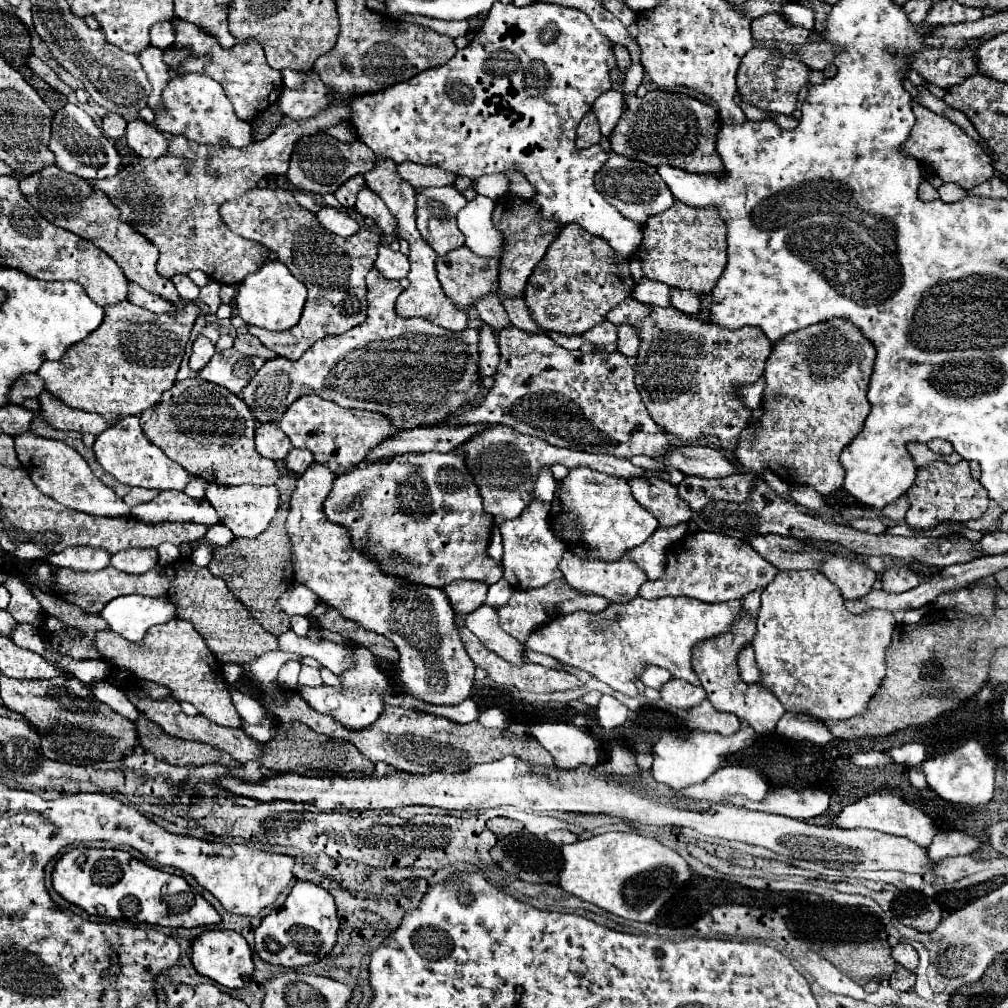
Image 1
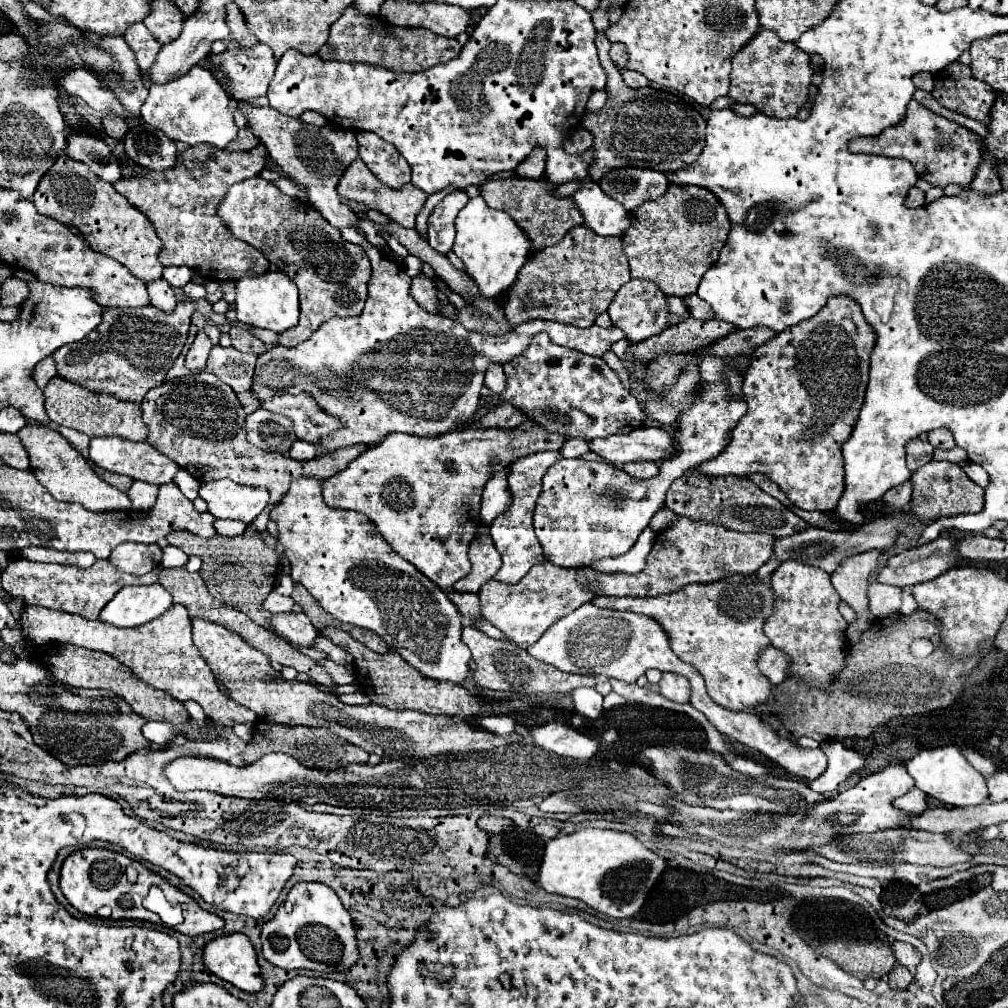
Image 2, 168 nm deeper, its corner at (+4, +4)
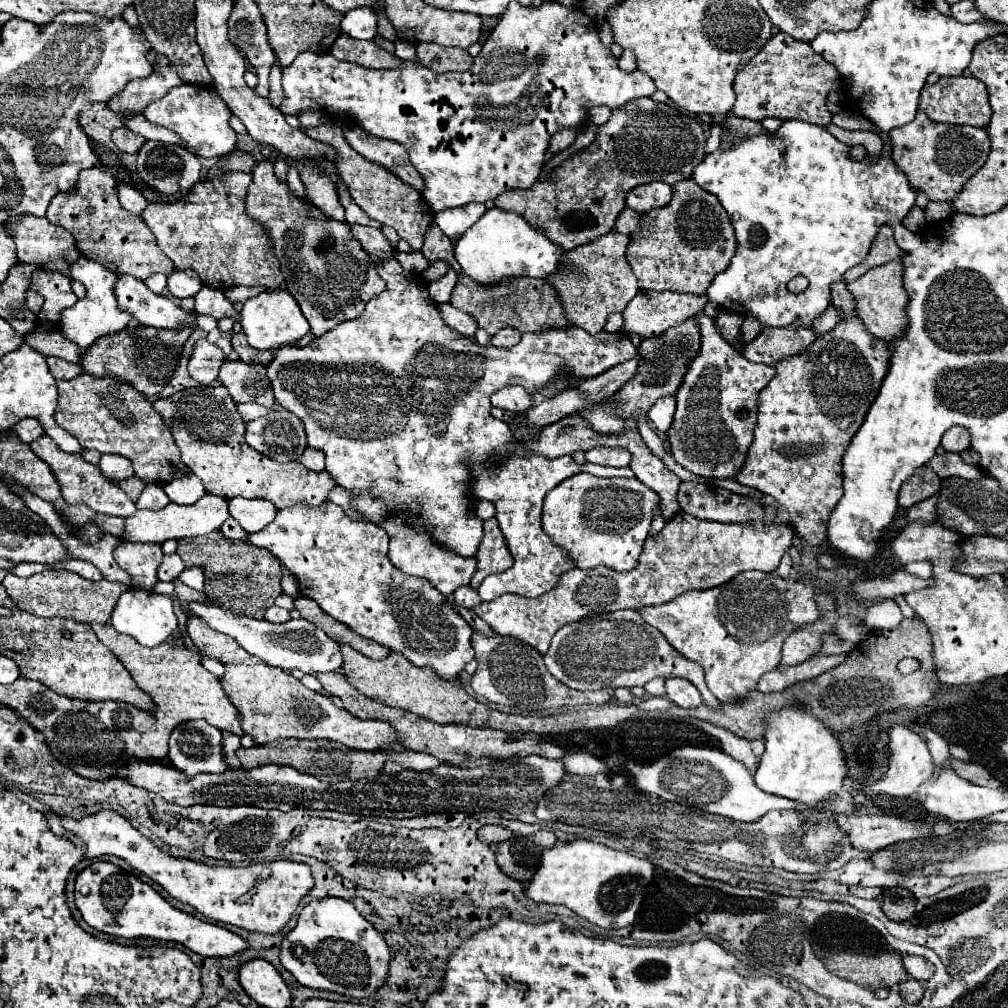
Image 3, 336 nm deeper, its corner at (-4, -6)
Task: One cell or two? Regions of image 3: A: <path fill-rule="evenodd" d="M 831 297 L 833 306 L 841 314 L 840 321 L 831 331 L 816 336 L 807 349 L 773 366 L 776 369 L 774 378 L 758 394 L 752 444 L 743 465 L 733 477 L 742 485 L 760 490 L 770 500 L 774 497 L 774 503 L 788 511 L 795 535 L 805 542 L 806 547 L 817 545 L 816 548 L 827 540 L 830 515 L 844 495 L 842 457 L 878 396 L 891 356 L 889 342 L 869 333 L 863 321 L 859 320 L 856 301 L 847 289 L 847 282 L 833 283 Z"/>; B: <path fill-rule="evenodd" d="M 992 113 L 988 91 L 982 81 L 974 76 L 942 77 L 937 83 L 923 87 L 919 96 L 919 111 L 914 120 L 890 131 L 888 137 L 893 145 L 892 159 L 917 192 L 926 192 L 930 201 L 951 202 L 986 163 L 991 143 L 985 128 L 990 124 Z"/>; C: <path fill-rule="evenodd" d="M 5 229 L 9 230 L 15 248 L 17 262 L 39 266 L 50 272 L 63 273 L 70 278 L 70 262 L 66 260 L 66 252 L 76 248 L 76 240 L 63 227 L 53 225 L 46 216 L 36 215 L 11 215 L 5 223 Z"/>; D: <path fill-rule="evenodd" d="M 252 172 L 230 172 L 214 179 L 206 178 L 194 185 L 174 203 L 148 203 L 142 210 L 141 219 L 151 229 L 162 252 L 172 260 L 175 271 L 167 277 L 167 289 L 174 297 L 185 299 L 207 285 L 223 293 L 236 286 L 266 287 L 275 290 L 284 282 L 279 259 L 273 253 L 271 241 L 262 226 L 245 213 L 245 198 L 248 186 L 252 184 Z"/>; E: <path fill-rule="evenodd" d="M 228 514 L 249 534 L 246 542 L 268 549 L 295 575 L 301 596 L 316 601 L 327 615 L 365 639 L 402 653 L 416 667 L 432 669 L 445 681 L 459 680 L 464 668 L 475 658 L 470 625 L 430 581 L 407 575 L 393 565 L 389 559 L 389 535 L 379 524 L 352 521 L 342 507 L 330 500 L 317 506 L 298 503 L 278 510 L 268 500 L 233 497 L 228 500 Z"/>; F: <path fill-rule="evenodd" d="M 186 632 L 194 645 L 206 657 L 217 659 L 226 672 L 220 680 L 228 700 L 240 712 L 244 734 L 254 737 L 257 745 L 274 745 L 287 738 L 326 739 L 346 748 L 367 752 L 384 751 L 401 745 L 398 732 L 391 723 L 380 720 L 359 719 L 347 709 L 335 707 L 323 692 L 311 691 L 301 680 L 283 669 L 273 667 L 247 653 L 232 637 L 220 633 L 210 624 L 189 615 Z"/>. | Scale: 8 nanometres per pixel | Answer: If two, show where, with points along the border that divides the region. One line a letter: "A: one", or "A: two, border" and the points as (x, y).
A: one
B: two, border (919, 110), (937, 122), (982, 126), (984, 128)
C: one
D: two, border (175, 270), (191, 269), (199, 276), (203, 284)
E: two, border (279, 510), (270, 522), (256, 532), (249, 534)
F: one

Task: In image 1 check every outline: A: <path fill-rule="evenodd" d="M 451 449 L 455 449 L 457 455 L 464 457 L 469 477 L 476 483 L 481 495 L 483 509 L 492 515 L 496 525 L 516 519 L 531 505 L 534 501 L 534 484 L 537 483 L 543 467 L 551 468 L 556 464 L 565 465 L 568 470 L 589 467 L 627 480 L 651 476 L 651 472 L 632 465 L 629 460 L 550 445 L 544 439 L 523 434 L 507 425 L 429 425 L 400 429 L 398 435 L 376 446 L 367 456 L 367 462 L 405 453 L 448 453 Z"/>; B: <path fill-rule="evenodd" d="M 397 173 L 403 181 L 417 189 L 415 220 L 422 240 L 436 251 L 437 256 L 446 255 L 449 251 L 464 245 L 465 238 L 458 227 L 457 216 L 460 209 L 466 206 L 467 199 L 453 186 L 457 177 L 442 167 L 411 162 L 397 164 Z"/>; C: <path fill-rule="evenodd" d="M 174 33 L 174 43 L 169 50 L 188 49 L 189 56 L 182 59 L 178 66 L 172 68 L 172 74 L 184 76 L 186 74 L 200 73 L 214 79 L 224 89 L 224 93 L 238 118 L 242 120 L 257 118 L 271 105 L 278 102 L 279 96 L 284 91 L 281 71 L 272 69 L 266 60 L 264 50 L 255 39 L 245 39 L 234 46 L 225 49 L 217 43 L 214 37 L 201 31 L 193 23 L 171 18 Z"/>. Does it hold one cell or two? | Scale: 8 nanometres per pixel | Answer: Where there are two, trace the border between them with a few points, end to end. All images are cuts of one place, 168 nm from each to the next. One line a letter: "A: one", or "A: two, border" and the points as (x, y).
A: two, border (487, 428), (476, 432), (455, 449)
B: two, border (452, 186), (429, 186), (417, 190)
C: one

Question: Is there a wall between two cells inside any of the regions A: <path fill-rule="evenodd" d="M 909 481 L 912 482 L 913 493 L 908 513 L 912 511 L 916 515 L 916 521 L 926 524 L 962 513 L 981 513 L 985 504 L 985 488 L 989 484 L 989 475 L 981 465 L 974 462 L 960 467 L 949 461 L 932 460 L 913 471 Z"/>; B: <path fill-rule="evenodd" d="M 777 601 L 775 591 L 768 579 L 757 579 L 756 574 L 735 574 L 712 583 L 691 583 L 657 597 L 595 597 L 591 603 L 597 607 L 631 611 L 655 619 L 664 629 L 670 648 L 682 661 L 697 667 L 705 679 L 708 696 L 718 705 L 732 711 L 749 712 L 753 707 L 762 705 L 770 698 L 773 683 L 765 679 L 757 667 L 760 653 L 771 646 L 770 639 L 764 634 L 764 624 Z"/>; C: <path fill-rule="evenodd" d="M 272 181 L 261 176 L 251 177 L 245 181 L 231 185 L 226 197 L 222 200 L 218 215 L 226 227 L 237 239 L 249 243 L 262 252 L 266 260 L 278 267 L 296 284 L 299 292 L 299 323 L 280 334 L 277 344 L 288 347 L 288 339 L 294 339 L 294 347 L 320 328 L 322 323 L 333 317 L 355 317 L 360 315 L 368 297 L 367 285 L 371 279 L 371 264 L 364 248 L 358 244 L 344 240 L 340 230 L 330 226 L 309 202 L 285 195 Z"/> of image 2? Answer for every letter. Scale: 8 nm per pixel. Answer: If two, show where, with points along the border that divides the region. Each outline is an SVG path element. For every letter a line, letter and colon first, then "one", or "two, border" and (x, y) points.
A: two, border (963, 467), (965, 473), (984, 488)
B: one
C: one

